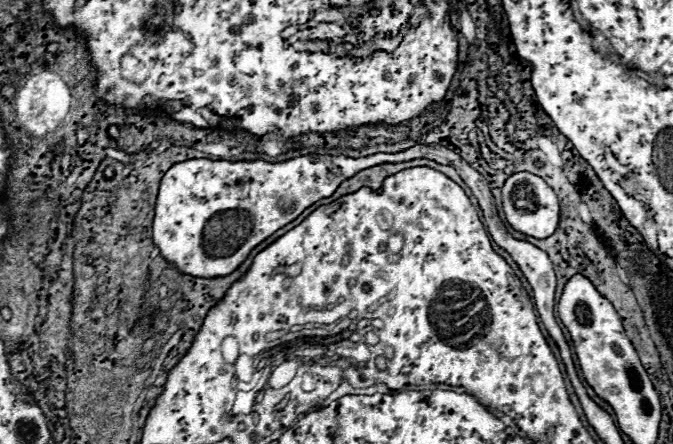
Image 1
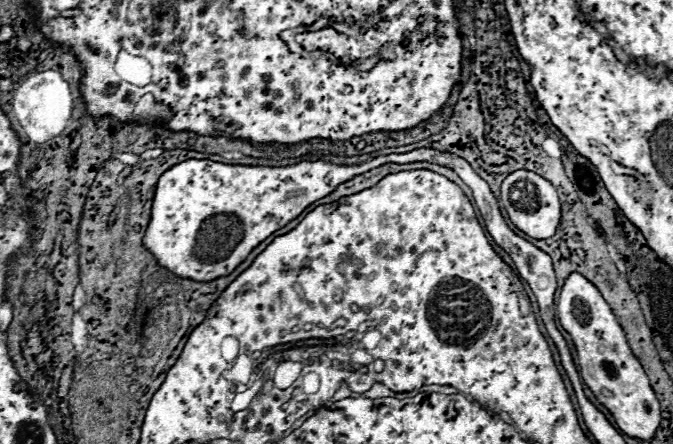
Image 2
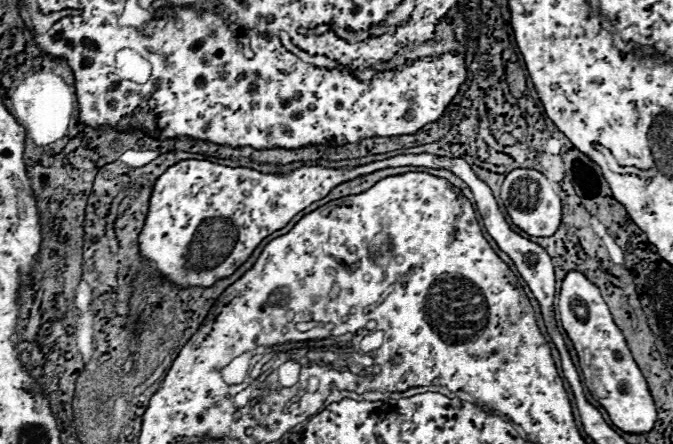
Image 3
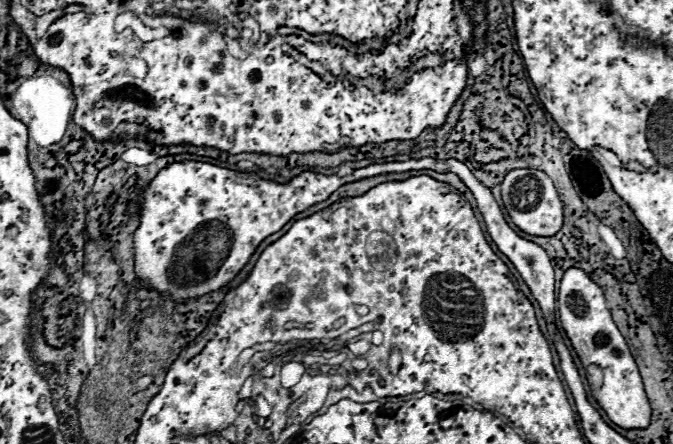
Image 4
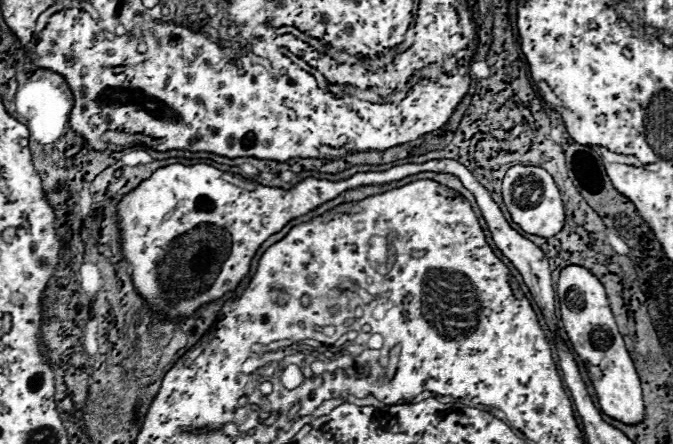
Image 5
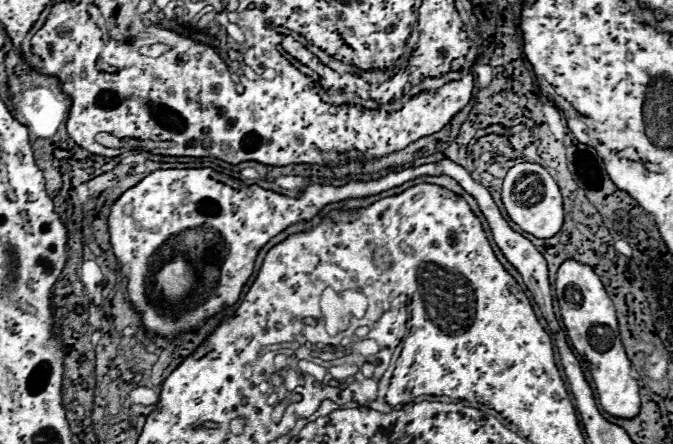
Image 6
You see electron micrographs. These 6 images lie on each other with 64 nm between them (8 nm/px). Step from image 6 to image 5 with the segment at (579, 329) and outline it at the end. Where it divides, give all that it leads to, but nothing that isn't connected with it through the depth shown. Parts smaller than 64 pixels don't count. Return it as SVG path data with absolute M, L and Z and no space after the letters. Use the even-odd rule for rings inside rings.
M576 264L566 266L558 278L558 302L560 302L560 316L566 334L572 342L572 348L578 352L582 362L586 362L592 368L598 368L602 374L598 380L592 382L602 412L622 424L640 424L646 416L640 378L624 346L622 334L618 332L600 280L582 266Z

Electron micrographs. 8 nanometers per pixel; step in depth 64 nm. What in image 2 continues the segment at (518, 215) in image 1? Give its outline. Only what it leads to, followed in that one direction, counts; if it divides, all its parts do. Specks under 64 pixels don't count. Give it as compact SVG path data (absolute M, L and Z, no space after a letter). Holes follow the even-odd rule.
M516 170L508 174L508 178L502 182L502 196L500 196L504 210L508 212L510 222L528 234L530 238L544 240L552 236L560 224L560 200L556 194L556 188L544 180L542 176L528 172L528 170Z

